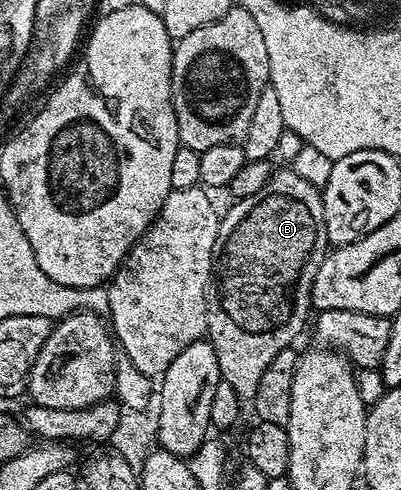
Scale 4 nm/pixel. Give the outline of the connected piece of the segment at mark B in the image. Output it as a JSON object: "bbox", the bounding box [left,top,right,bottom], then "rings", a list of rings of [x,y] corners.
{"bbox":[207,167,331,403],"rings":[[[283,167],[278,171],[270,172],[269,181],[255,195],[234,200],[233,206],[229,210],[224,210],[220,218],[221,226],[215,239],[213,248],[213,277],[217,290],[208,294],[209,314],[207,315],[207,340],[215,347],[215,359],[219,359],[219,371],[221,380],[226,381],[234,388],[235,395],[241,403],[252,403],[255,399],[255,387],[259,387],[259,378],[263,376],[263,371],[267,371],[267,366],[271,364],[271,359],[279,355],[279,351],[290,348],[294,344],[293,340],[301,333],[301,328],[305,325],[309,313],[311,317],[311,287],[315,283],[315,274],[323,263],[325,254],[330,252],[331,246],[327,239],[327,227],[325,226],[325,216],[323,215],[323,203],[321,202],[322,190],[313,186],[311,183],[297,175],[292,167]]]}

